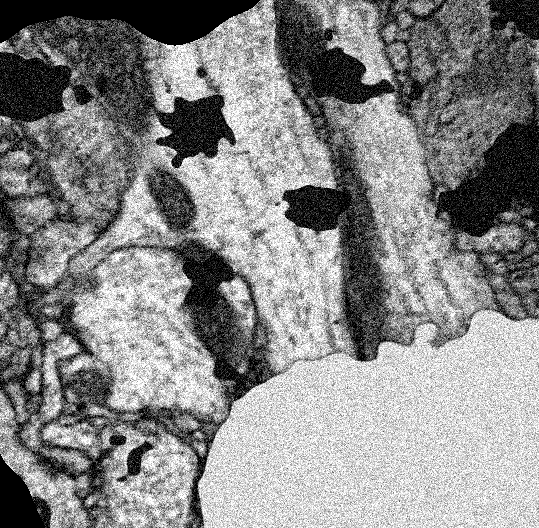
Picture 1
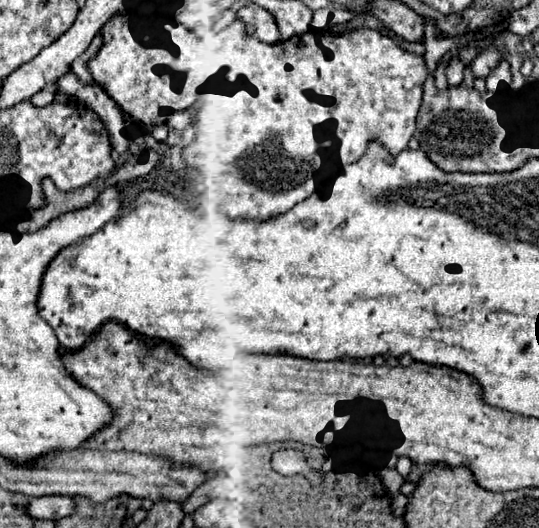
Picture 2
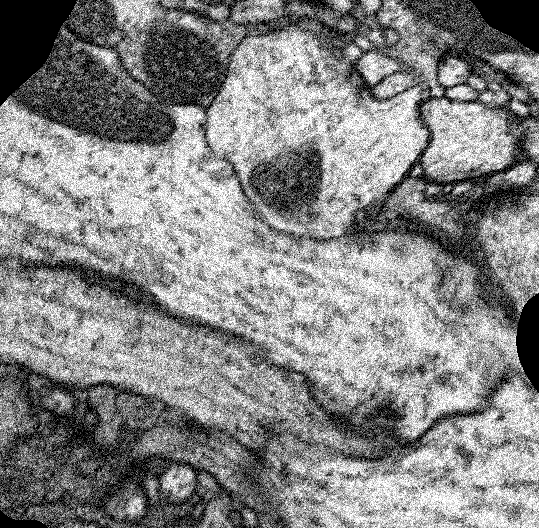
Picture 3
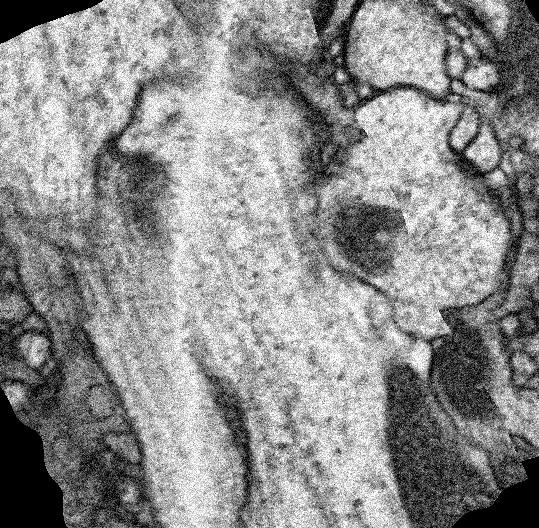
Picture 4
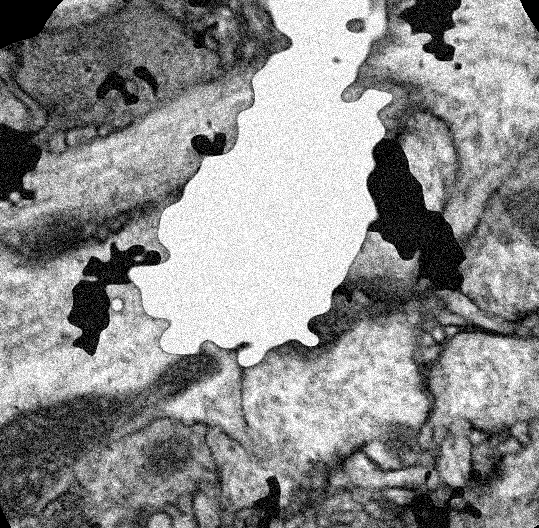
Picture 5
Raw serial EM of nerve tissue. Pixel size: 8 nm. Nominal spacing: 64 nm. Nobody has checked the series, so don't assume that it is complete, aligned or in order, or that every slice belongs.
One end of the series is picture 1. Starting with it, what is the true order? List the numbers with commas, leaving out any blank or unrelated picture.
1, 5, 2, 4, 3

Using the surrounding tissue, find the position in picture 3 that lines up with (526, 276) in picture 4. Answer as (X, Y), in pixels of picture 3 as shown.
(263, 5)

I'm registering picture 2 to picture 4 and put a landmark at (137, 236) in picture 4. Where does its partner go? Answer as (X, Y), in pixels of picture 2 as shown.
(160, 376)

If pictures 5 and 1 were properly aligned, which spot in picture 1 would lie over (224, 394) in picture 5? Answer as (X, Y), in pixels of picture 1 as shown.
(147, 230)

